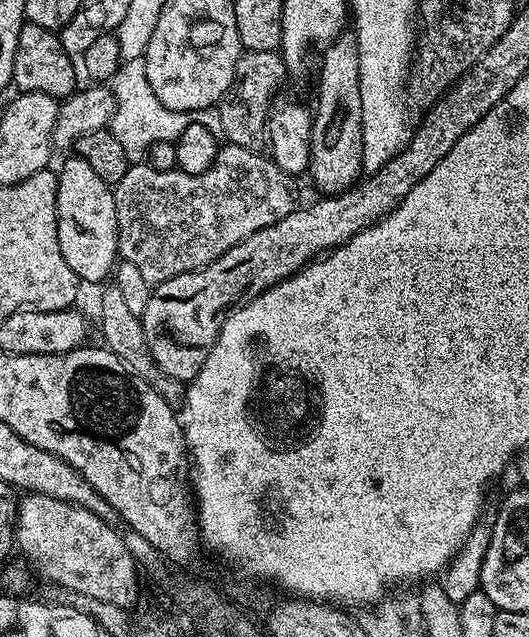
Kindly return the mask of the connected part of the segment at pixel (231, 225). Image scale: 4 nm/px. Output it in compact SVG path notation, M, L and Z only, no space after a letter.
M235 144L223 145L217 154L215 162L210 169L204 174L184 174L180 171L165 172L164 170L156 170L151 168L149 163L134 162L131 163L130 169L124 174L124 178L120 178L120 182L113 185L114 201L116 202L116 222L118 223L118 255L122 260L132 262L132 266L140 269L140 274L151 284L163 284L168 282L168 278L176 278L180 274L188 274L200 270L204 266L208 266L212 262L216 262L216 258L220 258L220 254L224 254L228 250L232 250L232 246L236 246L240 242L244 242L244 238L248 238L252 234L256 234L256 230L272 226L276 222L280 222L280 218L284 218L288 213L293 212L296 207L294 201L294 192L290 189L287 173L281 172L274 164L273 159L267 155L251 148L238 147Z

